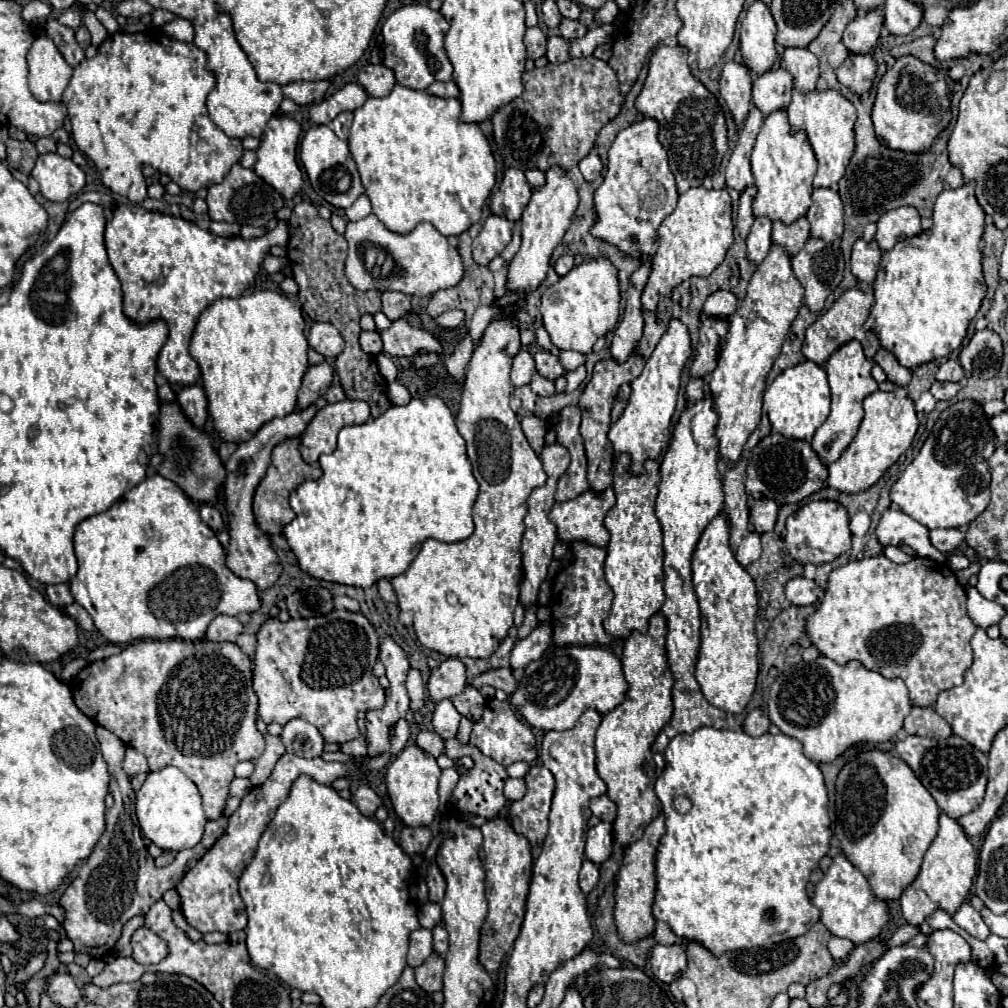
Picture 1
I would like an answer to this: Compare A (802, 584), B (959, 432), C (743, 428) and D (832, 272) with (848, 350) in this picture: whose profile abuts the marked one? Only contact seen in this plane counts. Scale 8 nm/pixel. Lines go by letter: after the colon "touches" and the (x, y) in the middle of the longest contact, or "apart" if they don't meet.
A: apart
B: apart
C: apart
D: apart

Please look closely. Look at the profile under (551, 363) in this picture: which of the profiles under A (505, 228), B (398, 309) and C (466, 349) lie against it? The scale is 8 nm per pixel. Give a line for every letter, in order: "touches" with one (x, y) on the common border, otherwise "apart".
A: apart
B: apart
C: apart

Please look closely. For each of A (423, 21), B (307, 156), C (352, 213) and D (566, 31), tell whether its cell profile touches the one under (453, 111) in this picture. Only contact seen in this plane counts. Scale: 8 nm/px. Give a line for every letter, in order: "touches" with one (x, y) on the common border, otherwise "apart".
A: touches (410, 87)
B: touches (355, 165)
C: touches (369, 201)
D: apart

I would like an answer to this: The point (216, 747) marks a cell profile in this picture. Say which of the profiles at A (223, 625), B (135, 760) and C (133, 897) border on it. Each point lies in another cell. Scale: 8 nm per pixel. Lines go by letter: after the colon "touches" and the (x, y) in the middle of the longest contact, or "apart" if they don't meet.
A: touches (219, 641)
B: touches (141, 753)
C: touches (113, 733)

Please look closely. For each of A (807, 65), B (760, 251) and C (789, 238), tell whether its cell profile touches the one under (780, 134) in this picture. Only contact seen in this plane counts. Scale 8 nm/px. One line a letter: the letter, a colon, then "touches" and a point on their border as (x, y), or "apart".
A: apart
B: touches (765, 217)
C: touches (788, 223)

